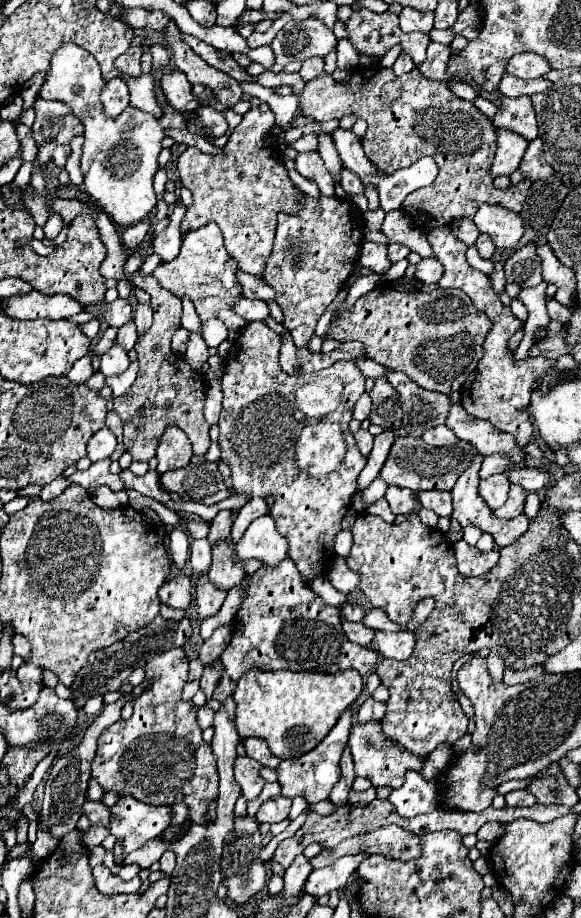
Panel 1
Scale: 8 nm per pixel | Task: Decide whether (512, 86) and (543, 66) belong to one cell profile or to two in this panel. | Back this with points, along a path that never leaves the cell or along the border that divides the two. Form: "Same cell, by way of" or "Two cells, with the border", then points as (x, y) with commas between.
Two cells, with the border (506, 73), (510, 73), (515, 77), (520, 77), (521, 79), (528, 80), (544, 78)

